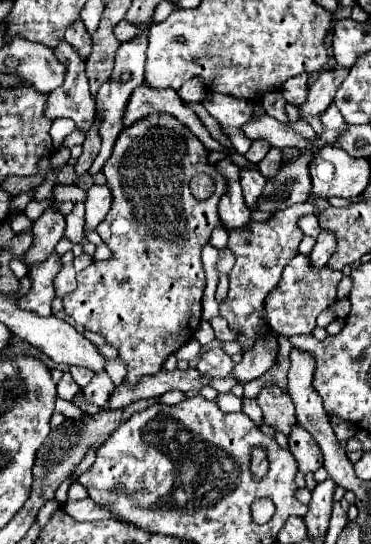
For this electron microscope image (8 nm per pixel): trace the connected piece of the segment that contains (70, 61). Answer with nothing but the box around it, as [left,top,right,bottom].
[44,38,96,132]

